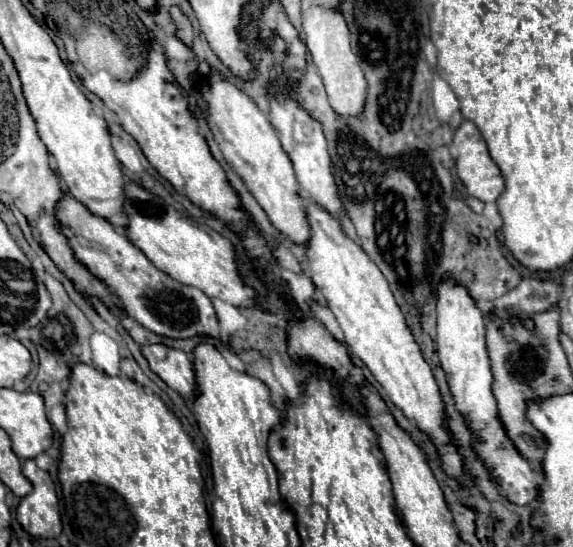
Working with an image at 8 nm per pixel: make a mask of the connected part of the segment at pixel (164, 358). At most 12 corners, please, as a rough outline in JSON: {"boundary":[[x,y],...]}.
{"boundary":[[144,345],[150,369],[186,401],[196,399],[184,351]]}

